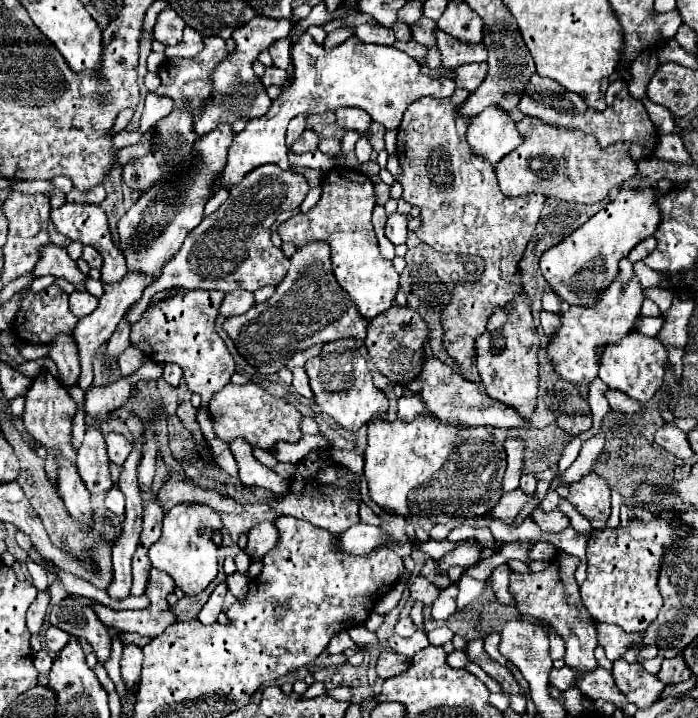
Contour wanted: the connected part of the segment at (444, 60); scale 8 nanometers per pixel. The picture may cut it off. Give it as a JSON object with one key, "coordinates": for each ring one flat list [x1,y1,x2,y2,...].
{"coordinates":[[435,30,437,38,437,50,441,52,441,66,453,68,463,66,471,62,485,62,487,60,487,48,483,44,461,44,455,38,449,38,449,34,443,34,441,30]]}

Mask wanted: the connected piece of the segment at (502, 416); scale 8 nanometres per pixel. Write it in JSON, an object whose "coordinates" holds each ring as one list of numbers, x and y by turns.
{"coordinates":[[433,356,423,358,423,370,417,376,421,382,419,394,425,402,427,410,439,420,447,424,463,424,463,426,493,426,493,428,529,428,529,422,523,420,513,408,489,398,477,384,465,380,457,370,445,366,441,360]]}

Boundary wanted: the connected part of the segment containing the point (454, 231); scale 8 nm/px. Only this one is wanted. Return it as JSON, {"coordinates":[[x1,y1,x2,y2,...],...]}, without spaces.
{"coordinates":[[457,88,455,94,447,100,437,98,421,98,413,102,399,124,397,136,397,158,401,166,401,176,397,182,403,186,403,200,411,206,419,206,421,210,421,226,415,230,417,238,429,244,439,252,455,252,455,254,471,254,481,256,485,260,485,278,457,282,453,288,451,300,441,310,441,326,443,326,443,346,447,354,459,364,461,370,467,370,475,360,475,338,485,332,485,326,495,308,505,308,517,294,523,294,523,280,519,278,519,262,525,252,525,246,535,230,539,214,545,204,545,196,527,194,521,198,507,198,501,194,495,178,495,170,483,158,477,158,469,144,465,142,465,132,469,120,459,118,457,108,469,96,467,90]]}

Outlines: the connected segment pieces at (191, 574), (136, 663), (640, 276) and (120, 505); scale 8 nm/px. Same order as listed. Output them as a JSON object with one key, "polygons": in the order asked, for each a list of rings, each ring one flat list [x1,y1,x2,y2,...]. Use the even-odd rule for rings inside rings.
{"polygons":[[[175,506,163,518,163,534,149,548,149,560,155,568,167,572,175,584,189,596,203,592,217,576,217,544,213,542,213,532,221,532,223,522,219,512,201,506]],[[127,644,123,648,123,658,121,658,121,674,125,684,135,686,141,678,141,666,143,666,143,652,135,644]],[[637,262,633,268,635,268,635,276,637,276,637,280,641,282,641,286,643,286,643,288,659,286,659,282,665,278,661,272,649,270,649,268,647,268,647,264,643,264,643,262]],[[111,488,111,490,107,492,107,496,105,496,105,506,107,506,111,512,115,512,115,514,123,514,123,510,125,510,125,498,123,498,123,494,121,494,119,488]]]}

